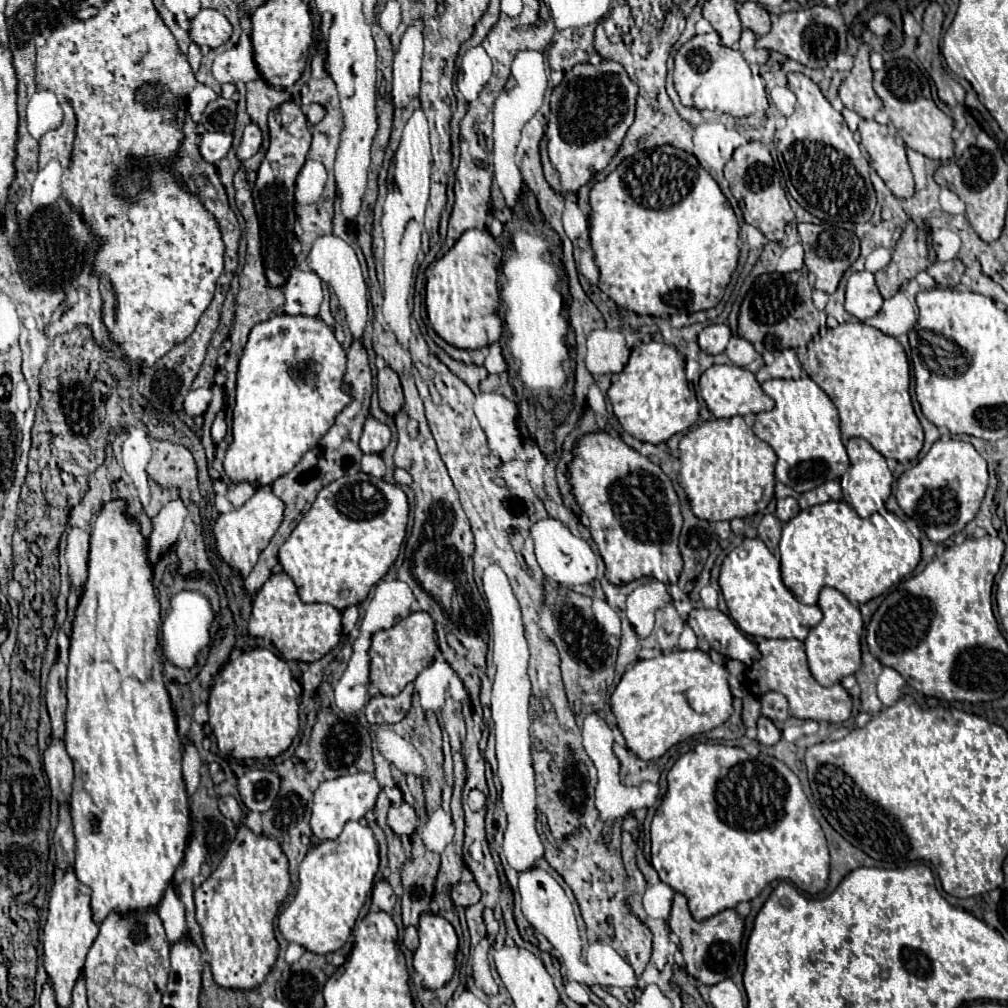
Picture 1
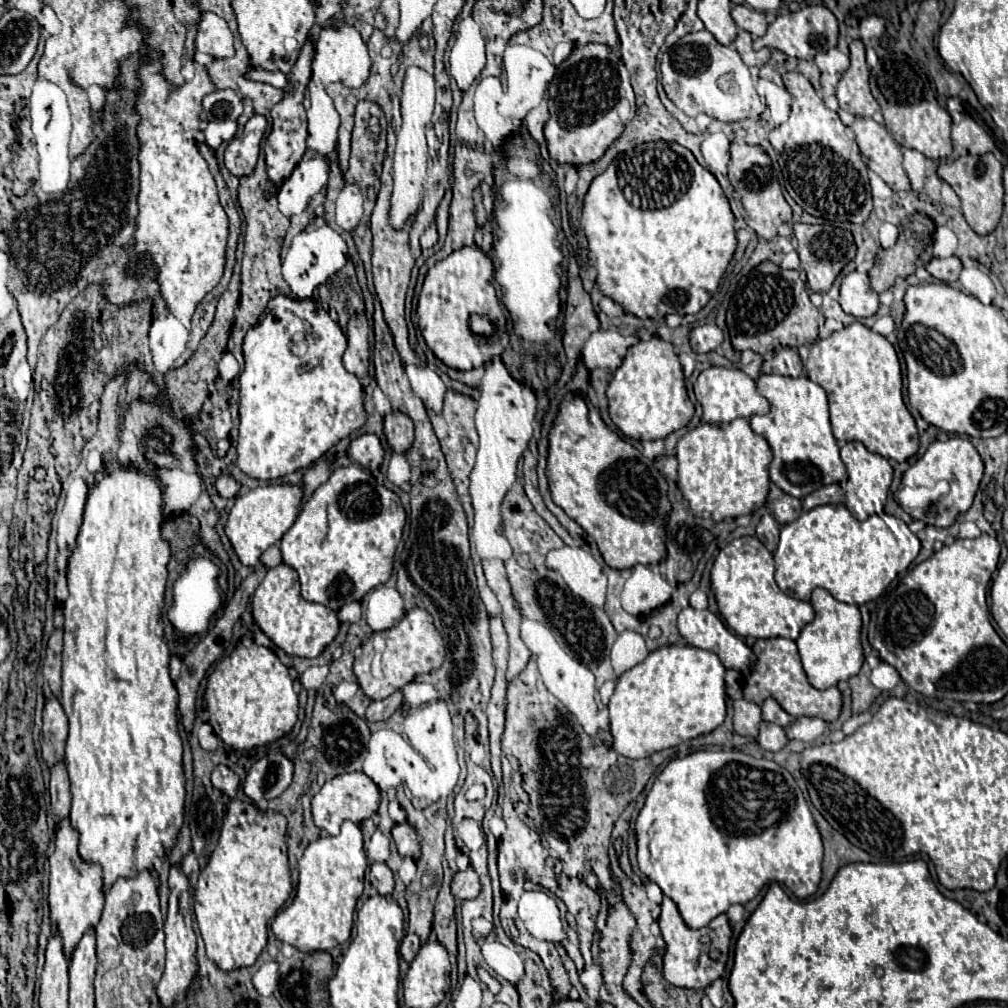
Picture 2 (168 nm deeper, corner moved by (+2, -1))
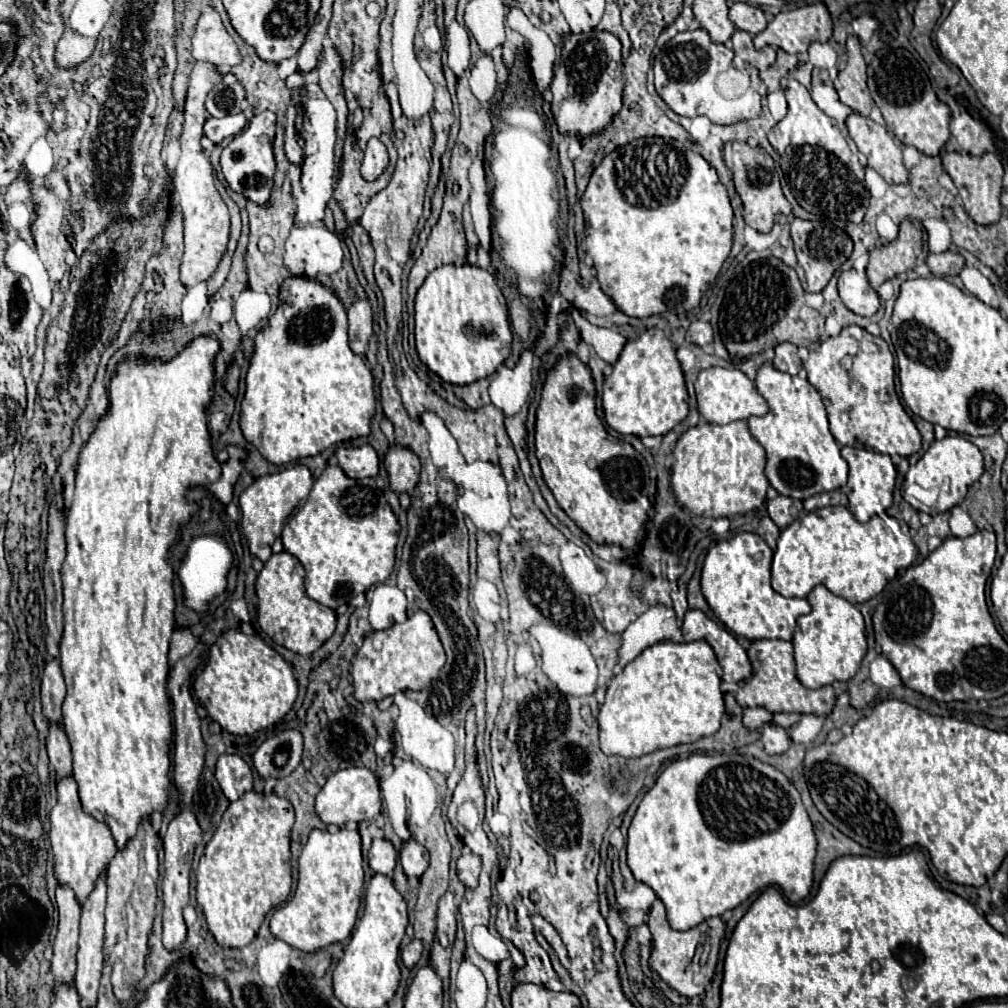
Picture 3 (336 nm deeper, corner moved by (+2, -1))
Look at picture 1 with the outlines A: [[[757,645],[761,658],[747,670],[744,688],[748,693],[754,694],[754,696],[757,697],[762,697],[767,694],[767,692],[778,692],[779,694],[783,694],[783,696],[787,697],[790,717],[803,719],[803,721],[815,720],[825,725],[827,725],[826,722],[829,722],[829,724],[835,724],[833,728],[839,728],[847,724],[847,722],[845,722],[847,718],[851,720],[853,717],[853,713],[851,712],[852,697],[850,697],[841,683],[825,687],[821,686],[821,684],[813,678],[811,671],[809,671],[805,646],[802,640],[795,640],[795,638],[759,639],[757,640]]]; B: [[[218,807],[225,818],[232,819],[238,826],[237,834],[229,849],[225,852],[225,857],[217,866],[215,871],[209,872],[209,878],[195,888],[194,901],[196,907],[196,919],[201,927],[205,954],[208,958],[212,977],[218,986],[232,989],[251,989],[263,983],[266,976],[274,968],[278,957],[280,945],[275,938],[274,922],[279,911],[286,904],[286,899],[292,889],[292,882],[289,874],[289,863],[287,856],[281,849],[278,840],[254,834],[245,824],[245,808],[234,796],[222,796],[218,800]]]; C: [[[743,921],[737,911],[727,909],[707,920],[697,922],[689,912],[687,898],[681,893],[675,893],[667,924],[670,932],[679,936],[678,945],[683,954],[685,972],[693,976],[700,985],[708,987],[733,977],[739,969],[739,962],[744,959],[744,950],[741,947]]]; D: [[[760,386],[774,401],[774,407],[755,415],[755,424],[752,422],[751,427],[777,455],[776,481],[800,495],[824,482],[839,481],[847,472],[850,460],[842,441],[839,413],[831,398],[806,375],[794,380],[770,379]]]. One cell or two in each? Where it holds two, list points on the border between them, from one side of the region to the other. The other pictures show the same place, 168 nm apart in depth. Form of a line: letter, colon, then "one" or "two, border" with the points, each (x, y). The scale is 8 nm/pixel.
A: one
B: one
C: one
D: one

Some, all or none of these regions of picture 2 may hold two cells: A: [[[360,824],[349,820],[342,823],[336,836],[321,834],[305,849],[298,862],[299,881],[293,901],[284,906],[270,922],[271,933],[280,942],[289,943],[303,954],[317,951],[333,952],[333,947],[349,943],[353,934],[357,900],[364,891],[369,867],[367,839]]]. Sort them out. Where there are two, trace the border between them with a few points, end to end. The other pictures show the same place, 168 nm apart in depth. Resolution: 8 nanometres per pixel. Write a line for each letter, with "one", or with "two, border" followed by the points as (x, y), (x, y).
A: one

